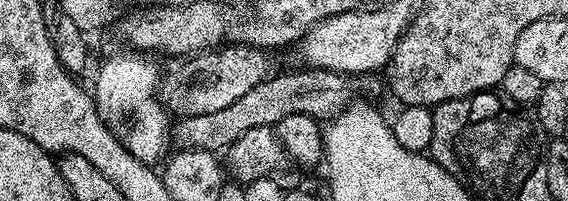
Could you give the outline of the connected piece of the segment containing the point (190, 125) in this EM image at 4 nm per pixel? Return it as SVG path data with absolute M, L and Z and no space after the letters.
M304 70L293 71L290 75L272 74L259 85L255 85L255 89L243 93L243 97L227 105L227 109L219 109L219 113L178 118L171 127L172 146L183 151L221 153L244 135L247 129L259 126L276 128L277 123L283 121L283 117L291 117L291 113L303 113L318 121L328 121L354 102L354 80L350 76L339 71Z

